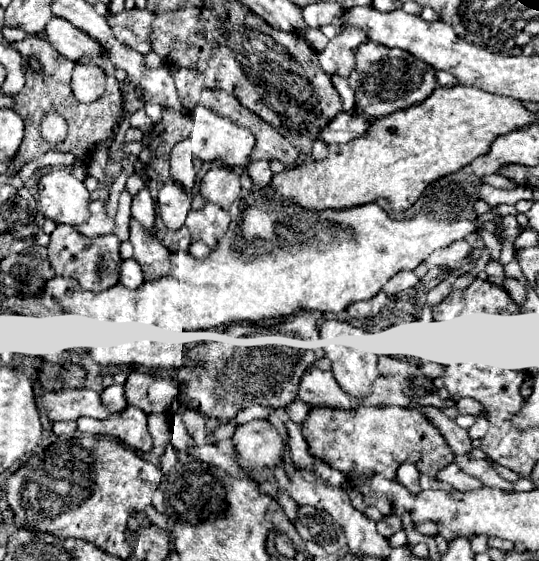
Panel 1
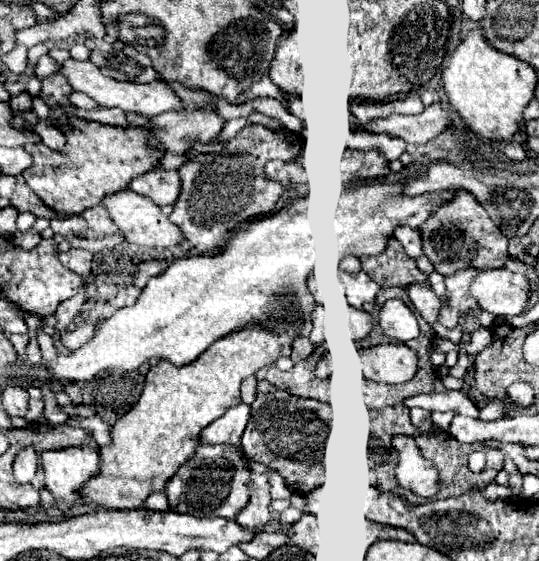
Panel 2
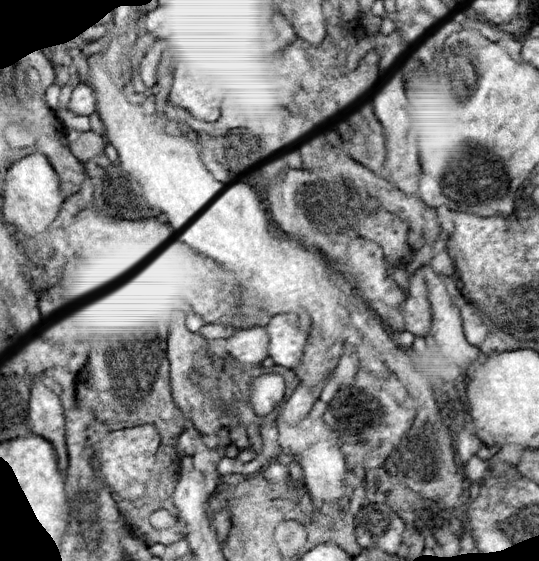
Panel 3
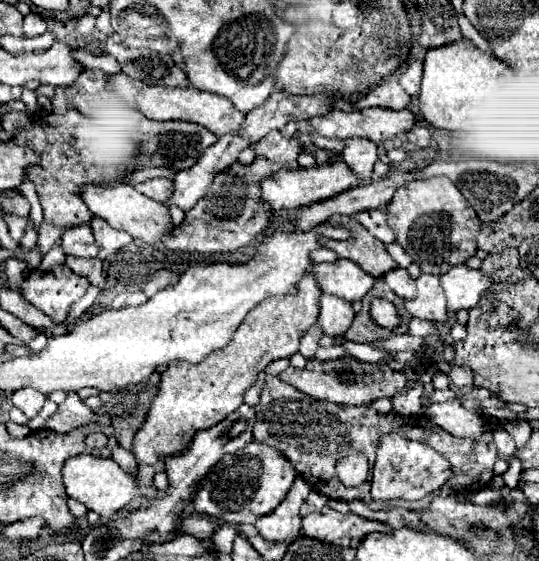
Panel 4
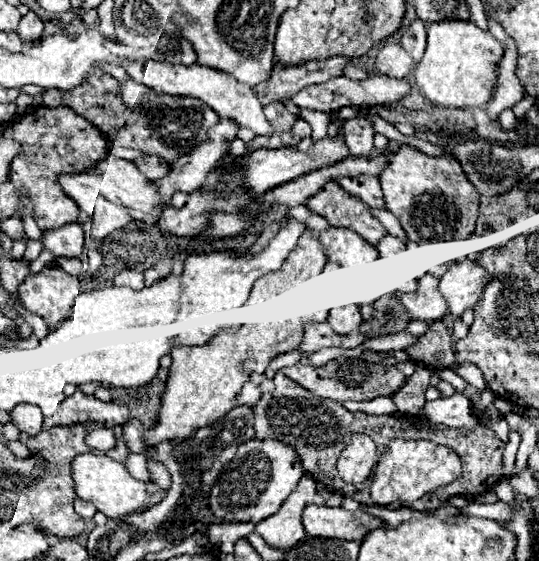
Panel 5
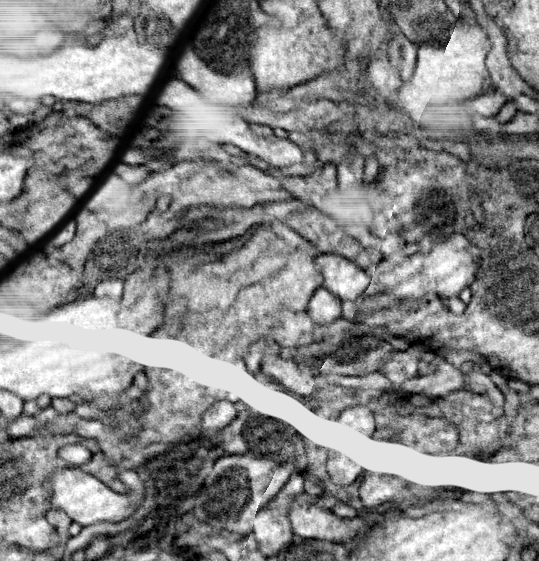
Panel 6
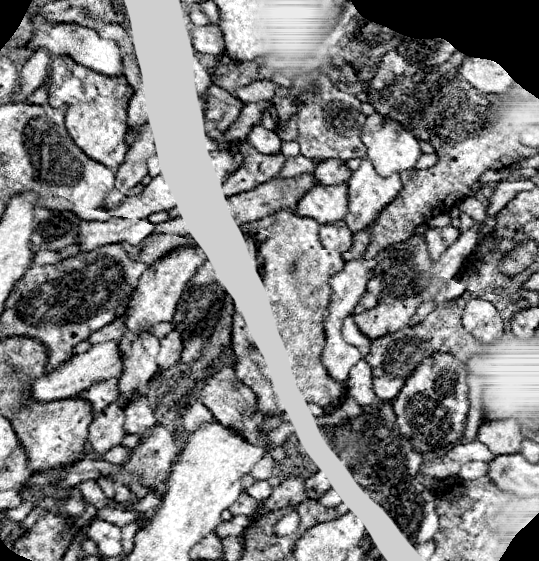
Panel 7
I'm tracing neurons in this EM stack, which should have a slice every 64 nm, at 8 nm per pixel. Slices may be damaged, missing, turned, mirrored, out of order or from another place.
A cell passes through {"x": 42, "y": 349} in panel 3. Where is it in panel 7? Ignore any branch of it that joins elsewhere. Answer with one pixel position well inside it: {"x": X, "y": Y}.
{"x": 503, "y": 436}

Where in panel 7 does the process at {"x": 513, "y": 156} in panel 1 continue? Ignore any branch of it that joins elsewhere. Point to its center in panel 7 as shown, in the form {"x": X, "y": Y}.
{"x": 326, "y": 545}

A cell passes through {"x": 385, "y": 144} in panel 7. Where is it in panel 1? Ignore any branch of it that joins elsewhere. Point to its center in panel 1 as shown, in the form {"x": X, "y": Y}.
{"x": 61, "y": 198}

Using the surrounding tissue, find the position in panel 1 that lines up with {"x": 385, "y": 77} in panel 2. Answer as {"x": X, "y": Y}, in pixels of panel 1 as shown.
{"x": 105, "y": 463}

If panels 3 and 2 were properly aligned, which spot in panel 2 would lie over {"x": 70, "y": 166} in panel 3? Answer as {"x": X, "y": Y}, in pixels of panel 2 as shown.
{"x": 69, "y": 433}

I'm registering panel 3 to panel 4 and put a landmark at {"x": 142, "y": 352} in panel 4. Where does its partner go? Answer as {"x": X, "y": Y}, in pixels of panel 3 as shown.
{"x": 168, "y": 194}

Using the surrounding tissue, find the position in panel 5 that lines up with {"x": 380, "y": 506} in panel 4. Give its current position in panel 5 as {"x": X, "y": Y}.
{"x": 383, "y": 503}

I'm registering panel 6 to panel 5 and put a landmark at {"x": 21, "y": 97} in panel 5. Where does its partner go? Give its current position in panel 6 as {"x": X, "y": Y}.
{"x": 39, "y": 106}

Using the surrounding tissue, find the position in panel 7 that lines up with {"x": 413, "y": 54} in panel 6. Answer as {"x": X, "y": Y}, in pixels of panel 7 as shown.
{"x": 214, "y": 7}

